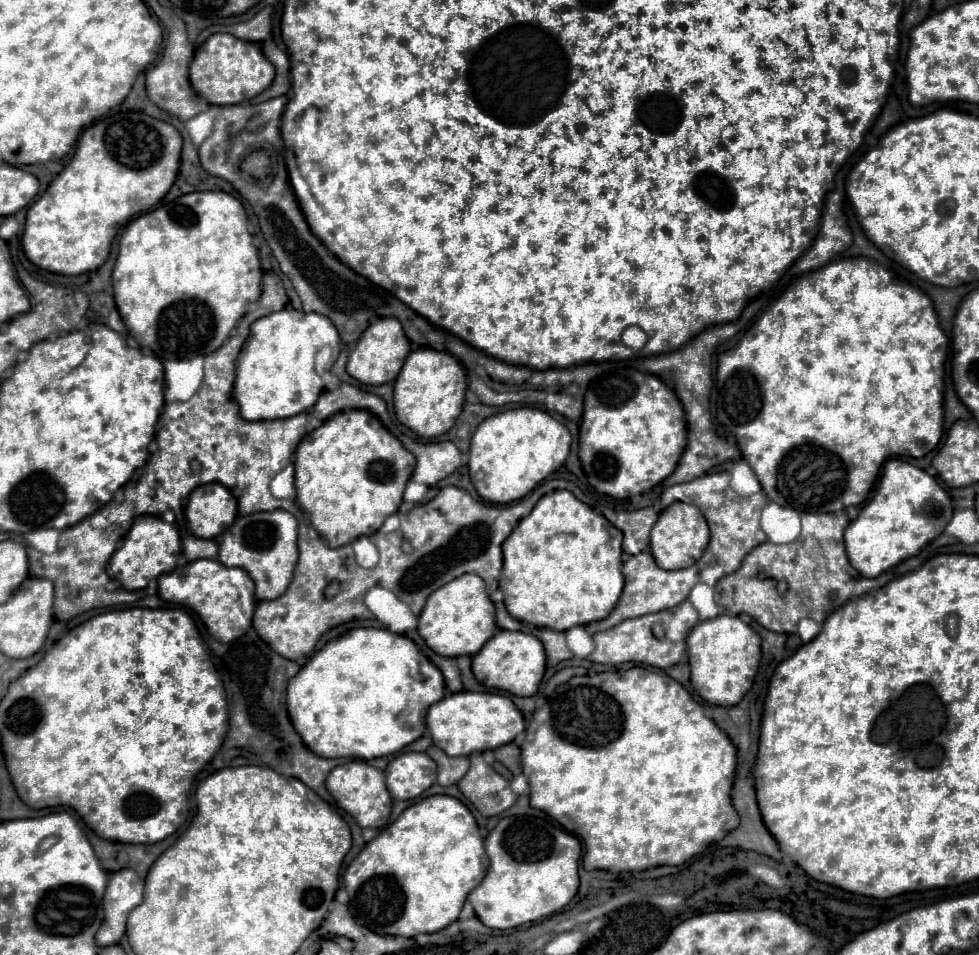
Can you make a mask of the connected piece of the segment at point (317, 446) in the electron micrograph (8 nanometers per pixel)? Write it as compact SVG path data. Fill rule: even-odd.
M344 410L328 418L320 428L312 430L298 444L294 456L296 502L306 510L312 526L328 542L328 546L338 548L360 536L370 536L380 530L384 520L398 510L414 464L416 460L412 452L408 452L402 442L380 424L376 416L364 410Z

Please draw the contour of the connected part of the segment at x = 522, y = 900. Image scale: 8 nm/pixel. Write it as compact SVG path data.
M536 816L502 818L484 840L484 848L490 858L490 866L488 866L486 878L480 882L478 888L470 892L468 900L472 902L480 922L488 928L508 930L526 922L546 918L562 910L566 904L570 904L570 900L578 892L578 858L582 852L582 844L576 836L572 836L552 820L536 818Z

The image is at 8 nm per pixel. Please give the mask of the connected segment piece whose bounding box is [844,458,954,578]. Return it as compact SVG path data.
M892 458L884 464L874 496L844 532L848 560L862 576L876 578L898 562L916 556L930 540L940 536L952 512L950 496L930 474L904 460Z

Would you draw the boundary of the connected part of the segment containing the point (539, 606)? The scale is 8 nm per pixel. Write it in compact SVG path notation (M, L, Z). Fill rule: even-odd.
M554 490L542 496L534 510L524 516L512 534L502 542L502 554L504 568L500 588L504 592L506 610L510 616L532 626L564 632L574 626L604 620L612 612L624 588L624 576L620 572L622 532L568 490Z

